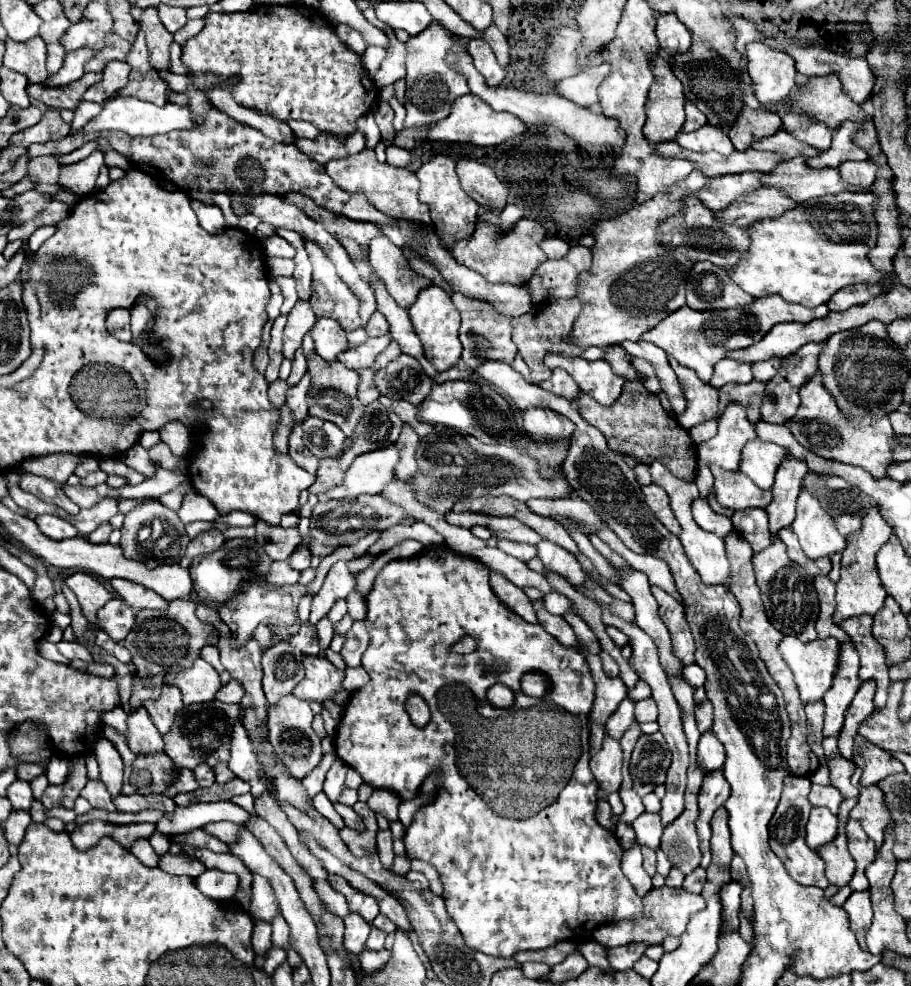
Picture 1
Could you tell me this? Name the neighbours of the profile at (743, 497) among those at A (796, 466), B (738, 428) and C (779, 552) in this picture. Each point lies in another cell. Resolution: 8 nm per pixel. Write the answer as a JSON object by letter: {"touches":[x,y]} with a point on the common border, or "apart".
{"A":{"touches":[771,499]},"B":{"touches":[723,467]},"C":"apart"}

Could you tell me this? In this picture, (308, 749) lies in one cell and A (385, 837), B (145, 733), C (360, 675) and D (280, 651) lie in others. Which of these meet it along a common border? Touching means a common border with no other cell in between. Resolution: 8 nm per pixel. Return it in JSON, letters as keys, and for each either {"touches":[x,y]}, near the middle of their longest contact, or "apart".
{"A":"apart","B":"apart","C":"apart","D":{"touches":[280,699]}}

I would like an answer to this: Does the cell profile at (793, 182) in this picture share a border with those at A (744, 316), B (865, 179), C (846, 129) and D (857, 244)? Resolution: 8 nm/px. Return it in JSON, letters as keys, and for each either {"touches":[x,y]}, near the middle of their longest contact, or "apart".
{"A":"apart","B":{"touches":[849,183]},"C":{"touches":[817,167]},"D":{"touches":[834,194]}}

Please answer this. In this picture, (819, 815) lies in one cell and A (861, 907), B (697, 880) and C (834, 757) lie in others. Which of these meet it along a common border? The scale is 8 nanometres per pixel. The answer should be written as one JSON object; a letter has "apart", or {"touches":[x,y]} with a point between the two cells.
{"A":"apart","B":"apart","C":"apart"}

